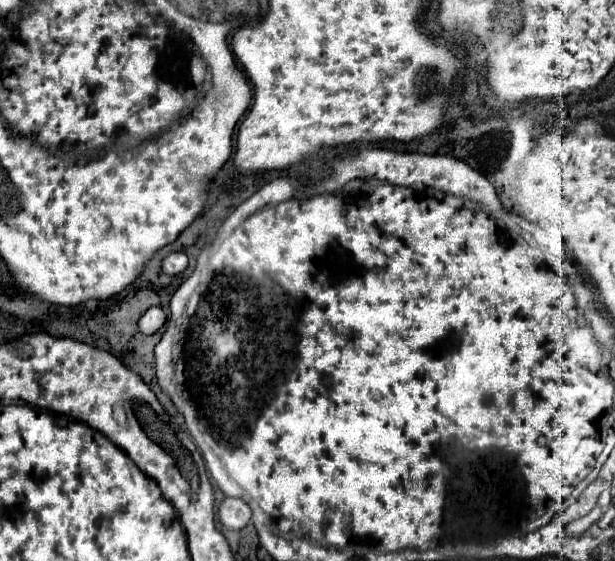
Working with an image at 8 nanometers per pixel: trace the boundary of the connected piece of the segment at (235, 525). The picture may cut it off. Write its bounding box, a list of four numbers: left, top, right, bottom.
[219,498,251,530]

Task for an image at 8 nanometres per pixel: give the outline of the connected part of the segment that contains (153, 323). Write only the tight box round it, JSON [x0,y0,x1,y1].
[139,306,165,336]

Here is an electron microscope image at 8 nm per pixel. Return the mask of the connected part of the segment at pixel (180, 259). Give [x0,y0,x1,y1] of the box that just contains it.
[163,252,189,274]

